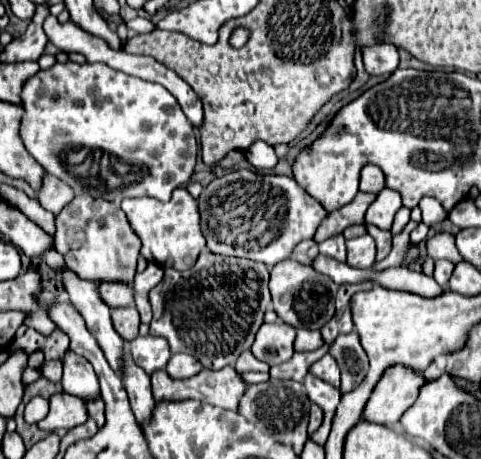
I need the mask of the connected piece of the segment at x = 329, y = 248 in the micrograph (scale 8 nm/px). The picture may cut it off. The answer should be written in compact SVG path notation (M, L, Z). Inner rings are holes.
M334 235L318 245L320 253L326 257L334 257L336 261L346 262L347 252L344 247L344 235Z

